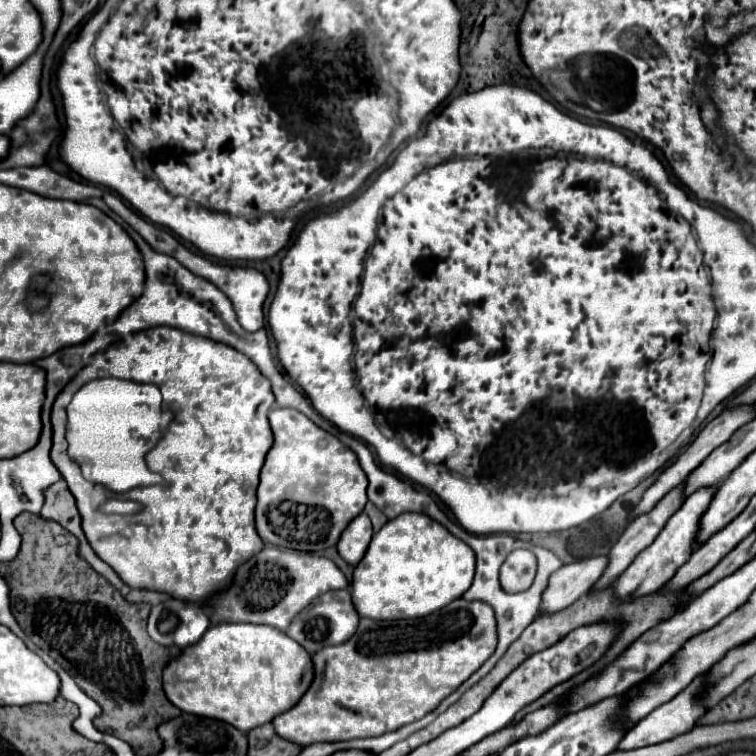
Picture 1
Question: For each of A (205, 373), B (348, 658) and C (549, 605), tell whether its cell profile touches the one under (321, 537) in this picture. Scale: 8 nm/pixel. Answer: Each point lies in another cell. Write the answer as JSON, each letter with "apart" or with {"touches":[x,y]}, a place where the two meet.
{"A":{"touches":[258,484]},"B":"apart","C":"apart"}

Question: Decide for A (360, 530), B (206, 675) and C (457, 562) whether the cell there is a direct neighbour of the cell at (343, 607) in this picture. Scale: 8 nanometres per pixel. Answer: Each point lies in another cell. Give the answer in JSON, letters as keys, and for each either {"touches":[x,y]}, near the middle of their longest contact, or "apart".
{"A":"apart","B":{"touches":[298,643]},"C":{"touches":[353,603]}}

